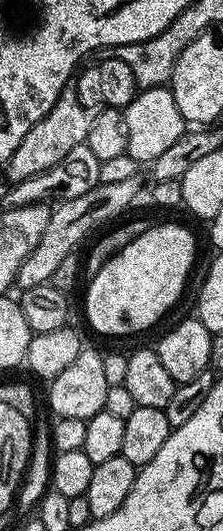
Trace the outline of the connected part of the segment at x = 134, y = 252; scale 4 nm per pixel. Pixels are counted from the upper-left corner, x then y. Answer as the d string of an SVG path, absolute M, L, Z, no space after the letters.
M162 223L159 227L147 226L136 241L128 241L120 253L116 253L88 280L86 291L86 319L94 331L102 335L134 335L154 327L166 315L166 310L177 301L186 287L186 278L194 267L194 235L178 223Z

